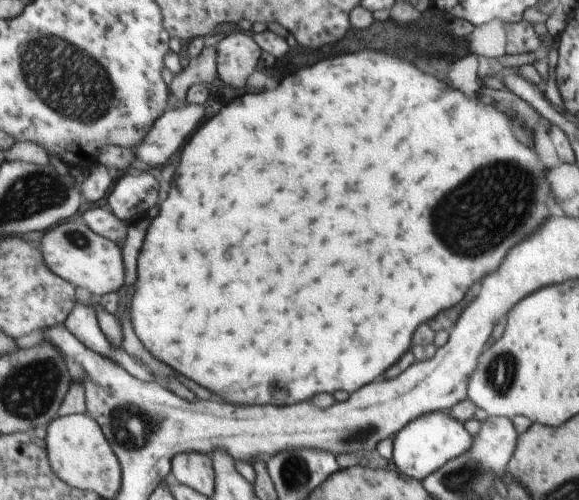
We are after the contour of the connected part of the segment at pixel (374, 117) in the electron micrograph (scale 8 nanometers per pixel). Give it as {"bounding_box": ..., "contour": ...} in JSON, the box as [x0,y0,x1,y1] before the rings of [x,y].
{"bounding_box":[131,51,554,405],"contour":[[[359,51],[325,59],[285,77],[277,89],[241,95],[204,121],[181,149],[169,195],[159,215],[151,221],[137,258],[137,283],[131,301],[135,335],[155,359],[205,385],[231,405],[293,405],[317,393],[341,389],[353,393],[384,375],[411,349],[411,337],[419,323],[433,315],[437,317],[441,309],[446,312],[459,306],[479,277],[497,273],[505,253],[545,221],[545,201],[554,193],[548,180],[551,163],[539,155],[535,143],[527,143],[527,139],[533,141],[533,136],[493,103],[479,101],[478,96],[467,97],[459,90],[443,91],[443,83],[435,77],[409,61],[397,61],[395,55],[381,51]]]}

